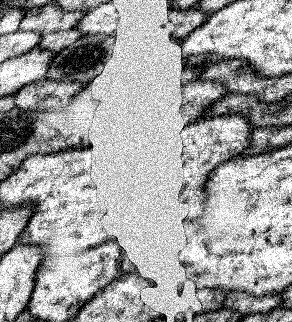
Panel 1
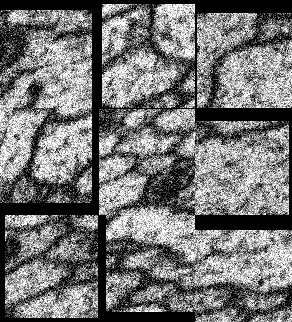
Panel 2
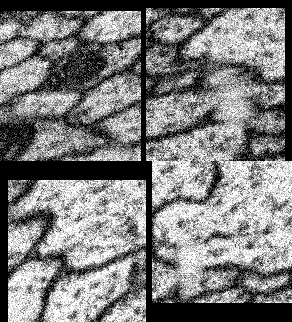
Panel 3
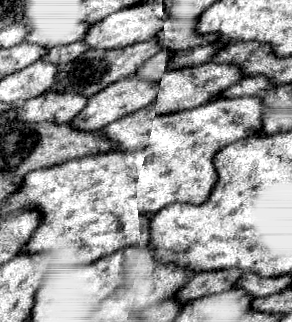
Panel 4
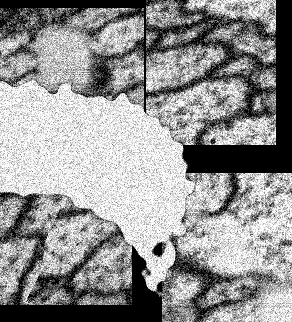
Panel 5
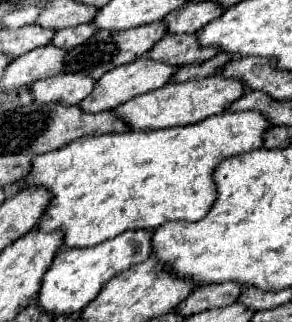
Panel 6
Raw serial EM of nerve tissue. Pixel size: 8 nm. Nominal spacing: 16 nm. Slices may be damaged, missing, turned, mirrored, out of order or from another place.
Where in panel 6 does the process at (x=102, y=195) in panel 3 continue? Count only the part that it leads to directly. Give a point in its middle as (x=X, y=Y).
(x=100, y=187)

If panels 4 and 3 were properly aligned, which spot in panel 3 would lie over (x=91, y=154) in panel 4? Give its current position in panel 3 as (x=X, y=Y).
(x=88, y=148)

